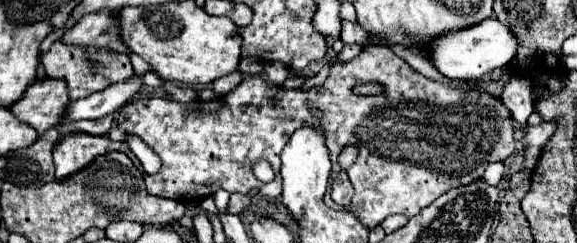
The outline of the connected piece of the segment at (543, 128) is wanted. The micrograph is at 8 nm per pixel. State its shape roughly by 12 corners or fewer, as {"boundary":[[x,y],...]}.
{"boundary":[[553,123],[527,124],[523,145],[543,147],[553,135]]}

